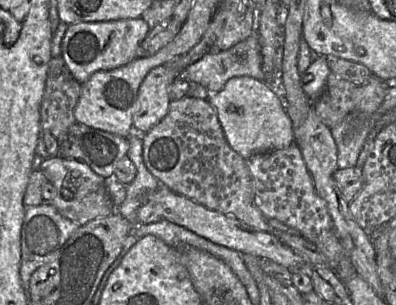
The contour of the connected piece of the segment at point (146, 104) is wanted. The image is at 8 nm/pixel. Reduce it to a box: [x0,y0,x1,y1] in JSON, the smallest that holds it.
[133,65,177,134]

